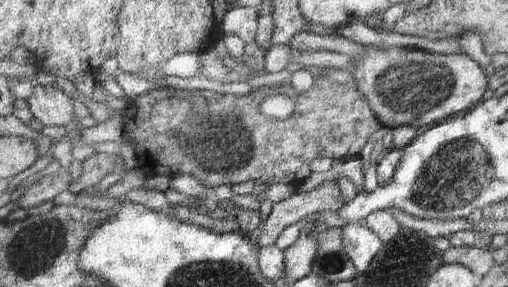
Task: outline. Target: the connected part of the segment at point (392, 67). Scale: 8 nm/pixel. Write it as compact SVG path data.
M373 46L362 55L354 55L352 75L370 100L372 109L384 125L393 129L401 125L422 127L444 123L444 117L470 110L480 104L488 75L484 67L468 54L442 54L412 47L383 48Z

